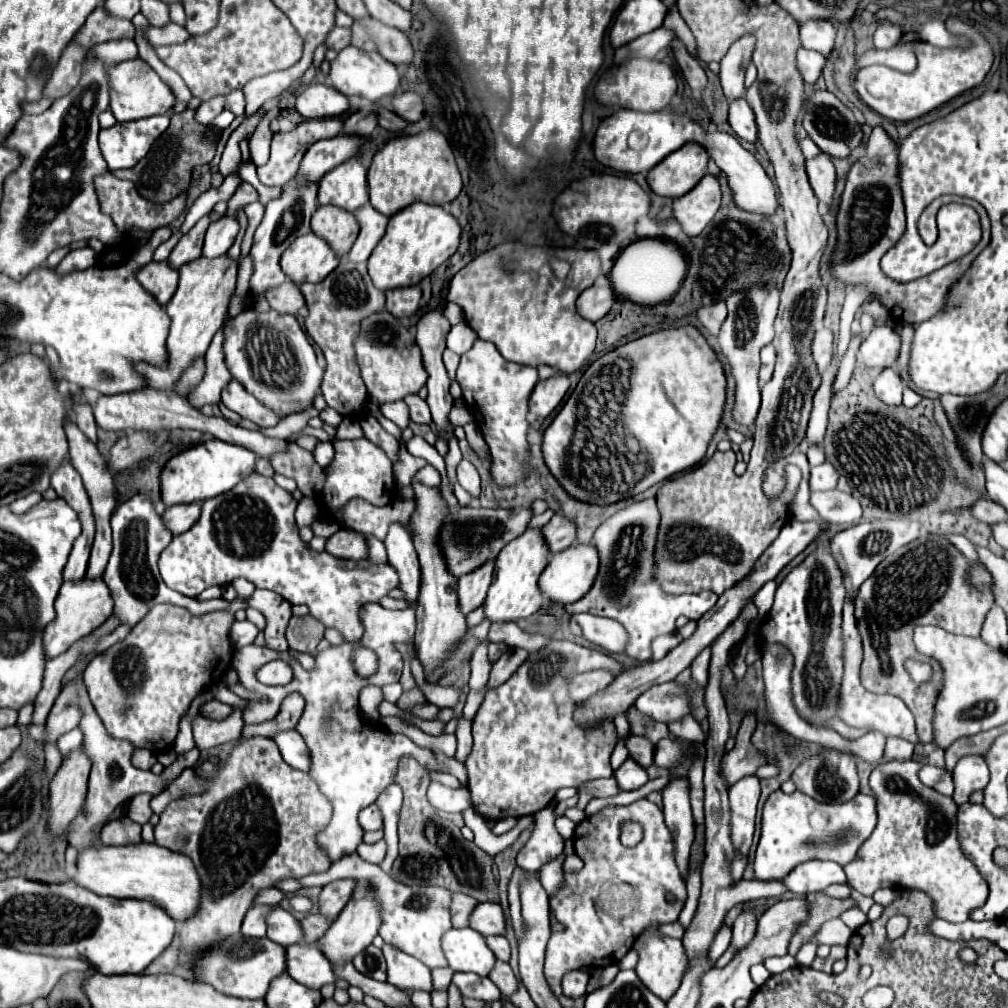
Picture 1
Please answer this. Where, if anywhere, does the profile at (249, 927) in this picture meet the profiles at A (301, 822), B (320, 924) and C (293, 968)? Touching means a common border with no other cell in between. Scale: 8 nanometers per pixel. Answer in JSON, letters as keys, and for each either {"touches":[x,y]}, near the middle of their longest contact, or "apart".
{"A":{"touches":[242,919]},"B":"apart","C":"apart"}

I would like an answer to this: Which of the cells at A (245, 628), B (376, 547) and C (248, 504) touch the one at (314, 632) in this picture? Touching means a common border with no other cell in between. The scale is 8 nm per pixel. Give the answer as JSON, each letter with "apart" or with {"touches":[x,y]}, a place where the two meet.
{"A":"apart","B":"apart","C":{"touches":[317,619]}}

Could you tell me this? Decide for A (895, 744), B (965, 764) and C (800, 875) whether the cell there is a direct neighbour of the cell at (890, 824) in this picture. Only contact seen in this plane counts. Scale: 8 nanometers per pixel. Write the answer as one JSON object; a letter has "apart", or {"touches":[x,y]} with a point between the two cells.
{"A":{"touches":[897,760]},"B":{"touches":[954,800]},"C":{"touches":[845,875]}}

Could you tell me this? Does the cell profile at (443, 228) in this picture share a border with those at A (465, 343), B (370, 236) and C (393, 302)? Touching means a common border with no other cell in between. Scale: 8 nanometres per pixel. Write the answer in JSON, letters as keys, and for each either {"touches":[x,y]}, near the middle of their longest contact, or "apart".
{"A":"apart","B":{"touches":[377,244]},"C":{"touches":[401,286]}}

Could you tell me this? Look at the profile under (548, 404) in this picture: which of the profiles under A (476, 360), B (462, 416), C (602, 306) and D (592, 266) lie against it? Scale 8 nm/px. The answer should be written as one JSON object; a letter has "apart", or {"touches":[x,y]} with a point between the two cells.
{"A":{"touches":[530,395]},"B":"apart","C":"apart","D":{"touches":[564,373]}}

